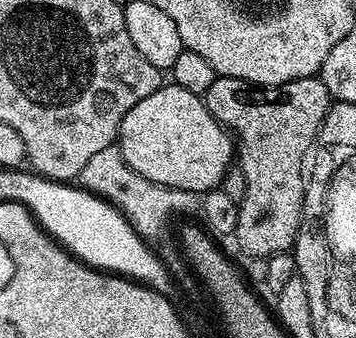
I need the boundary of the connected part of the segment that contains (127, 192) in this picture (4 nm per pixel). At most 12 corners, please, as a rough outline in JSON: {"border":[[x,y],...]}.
{"border":[[115,146],[85,162],[86,191],[118,208],[147,242],[196,193],[149,182]]}

